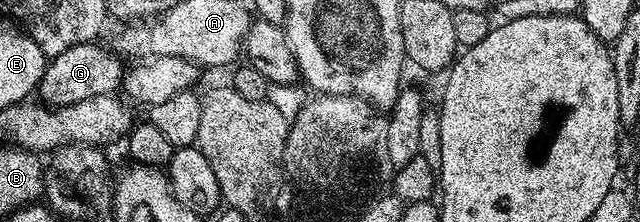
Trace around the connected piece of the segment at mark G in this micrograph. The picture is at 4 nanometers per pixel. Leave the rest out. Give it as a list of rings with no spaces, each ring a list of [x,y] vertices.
[[[100,42],[79,44],[51,57],[40,79],[39,99],[52,108],[61,108],[67,104],[82,102],[86,98],[113,95],[121,87],[126,64],[111,47],[108,48],[103,48]]]

